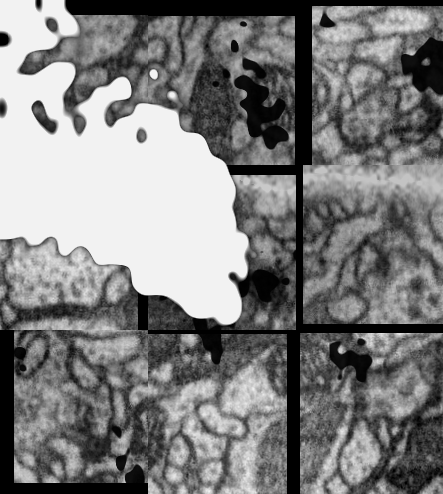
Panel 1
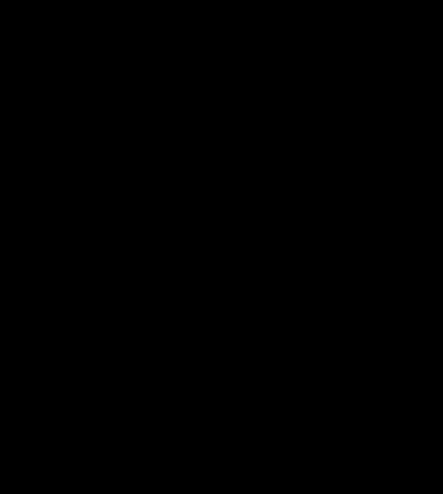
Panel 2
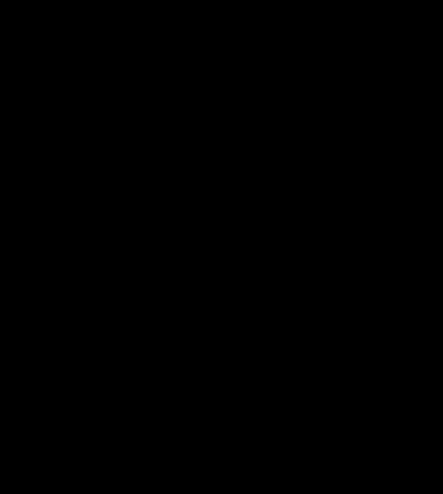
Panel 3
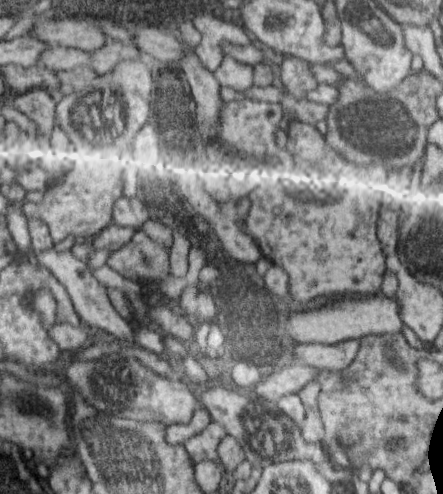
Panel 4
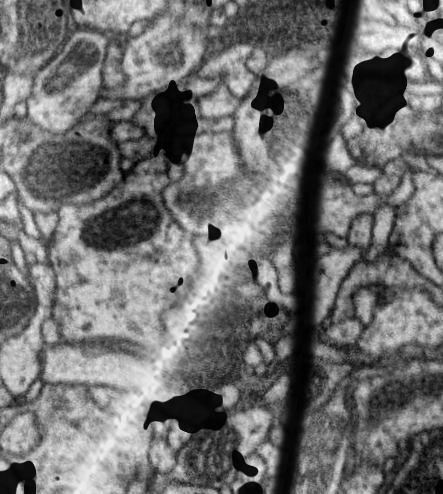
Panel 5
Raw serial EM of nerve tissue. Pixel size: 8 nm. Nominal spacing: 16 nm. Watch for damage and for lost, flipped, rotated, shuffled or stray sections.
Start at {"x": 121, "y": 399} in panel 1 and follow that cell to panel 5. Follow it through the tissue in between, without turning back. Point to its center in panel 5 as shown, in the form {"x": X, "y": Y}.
{"x": 163, "y": 459}

